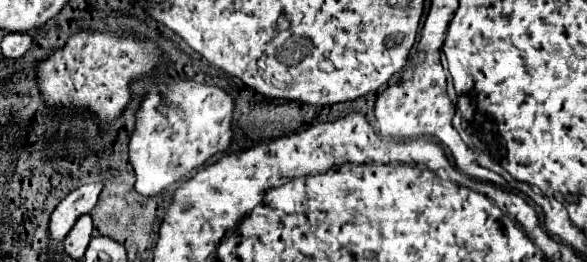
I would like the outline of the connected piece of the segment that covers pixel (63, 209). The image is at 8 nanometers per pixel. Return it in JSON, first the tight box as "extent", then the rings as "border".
{"extent":[50,182,102,242],"border":[[[102,182],[84,184],[76,190],[72,190],[52,212],[50,218],[50,240],[60,242],[66,238],[70,228],[74,226],[76,218],[82,214],[90,214],[90,210],[96,206],[98,196],[102,192]]]}

